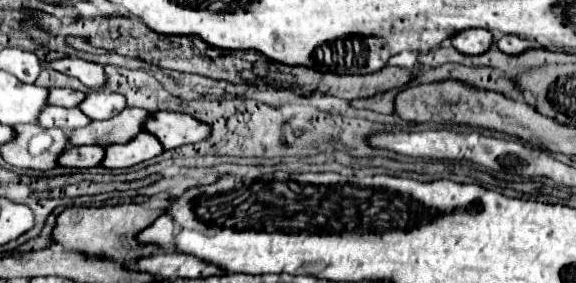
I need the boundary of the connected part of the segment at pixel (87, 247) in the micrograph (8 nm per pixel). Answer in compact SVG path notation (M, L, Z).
M105 205L105 207L67 207L57 215L55 227L51 231L53 243L63 249L73 249L79 253L89 253L97 257L109 257L109 261L135 261L143 255L157 251L155 247L139 245L135 235L151 225L161 209L143 209L141 205Z

